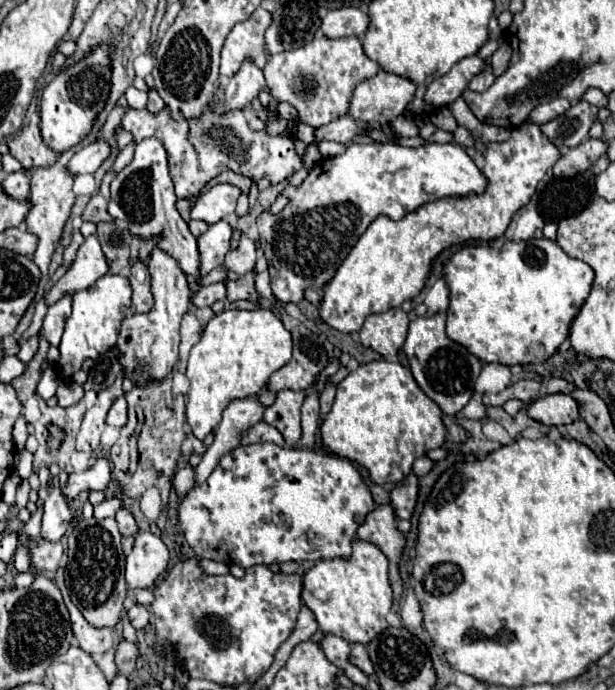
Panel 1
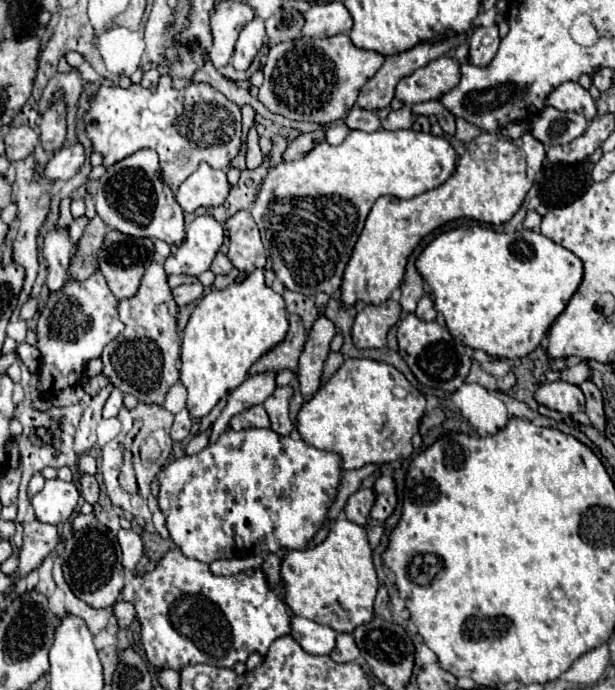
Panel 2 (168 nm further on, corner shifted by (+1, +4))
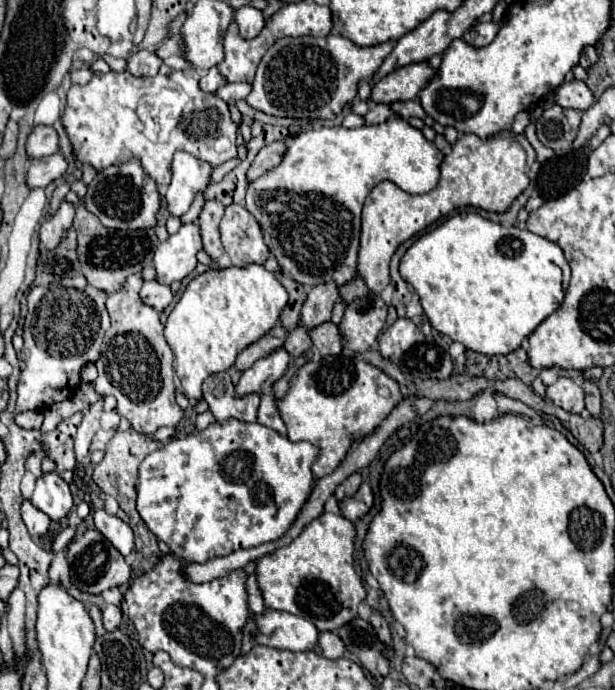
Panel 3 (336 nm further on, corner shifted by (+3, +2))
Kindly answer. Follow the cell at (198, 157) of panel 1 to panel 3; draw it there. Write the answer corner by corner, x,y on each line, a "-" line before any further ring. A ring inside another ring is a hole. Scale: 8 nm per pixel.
166,64
160,66
158,74
152,78
136,78
130,72
94,72
94,78
86,86
74,84
68,90
68,102
62,116
66,134
76,150
82,164
90,164
96,170
104,170
112,164
122,164
132,156
140,158
144,170
156,180
160,188
166,188
172,176
172,158
176,152
188,152
198,160
208,160
212,166
236,158
236,132
238,126
230,118
228,104
214,92
200,90
200,76
194,66
184,70
174,70

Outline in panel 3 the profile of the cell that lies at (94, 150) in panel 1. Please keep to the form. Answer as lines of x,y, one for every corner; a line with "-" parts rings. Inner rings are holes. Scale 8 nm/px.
56,152
52,156
32,160
26,174
26,182
30,188
46,188
50,182
62,178
66,170
68,170
66,158
62,156
62,152

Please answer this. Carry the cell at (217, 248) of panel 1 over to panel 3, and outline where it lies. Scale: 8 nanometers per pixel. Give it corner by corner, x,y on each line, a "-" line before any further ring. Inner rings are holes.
196,222
182,224
182,228
162,242
154,254
154,268
162,284
184,280
194,272
198,260
196,254
202,250
200,226

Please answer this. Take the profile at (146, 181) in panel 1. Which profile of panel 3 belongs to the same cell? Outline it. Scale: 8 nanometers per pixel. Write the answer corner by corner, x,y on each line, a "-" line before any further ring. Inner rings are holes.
130,158
124,164
108,166
106,170
100,170
96,174
86,192
86,208
92,214
96,214
106,228
116,230
156,228
158,212
162,208
162,196
158,192
156,182
146,174
142,162
138,158

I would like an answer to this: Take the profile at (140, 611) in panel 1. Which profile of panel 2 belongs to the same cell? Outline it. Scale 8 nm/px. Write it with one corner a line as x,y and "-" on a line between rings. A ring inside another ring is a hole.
118,600
118,602
114,604
114,616
116,616
116,620
118,620
118,626
120,626
120,628
126,628
126,626
130,626
132,620
136,618
136,610
134,610
134,606
132,606
130,602

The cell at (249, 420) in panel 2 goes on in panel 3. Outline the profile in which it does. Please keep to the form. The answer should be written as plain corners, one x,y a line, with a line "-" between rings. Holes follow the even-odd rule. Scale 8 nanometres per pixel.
228,372
214,374
204,382
204,400
210,404
210,412
214,418
222,424
230,418
242,420
242,422
256,422
258,420
258,406
260,396
250,394
246,398
234,396
234,384
228,376

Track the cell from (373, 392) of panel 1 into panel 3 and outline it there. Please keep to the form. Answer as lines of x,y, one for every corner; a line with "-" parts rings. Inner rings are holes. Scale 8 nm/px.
326,356
320,362
304,364
284,400
278,402
280,416
288,428
292,442
312,442
320,448
320,456
312,466
316,478
332,474
356,440
376,432
384,418
404,400
400,384
384,370
360,358

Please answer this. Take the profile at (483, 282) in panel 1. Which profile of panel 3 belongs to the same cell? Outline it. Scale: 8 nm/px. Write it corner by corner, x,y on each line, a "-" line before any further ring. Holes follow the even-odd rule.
462,212
462,214
456,214
452,216
450,220
446,220
444,224
440,224
438,228
434,228
432,232
424,234
422,238
418,238
404,254
402,262
400,262
400,274
402,278
416,290
416,294
420,296
420,302
422,302
422,308
430,320
430,324
440,332
440,334
446,334
450,336
452,340
456,342
462,342
468,350
472,352
480,352
480,354
486,354
486,356
498,356
498,354
510,354
512,350
520,348
520,344
552,314
558,310
558,306
562,304
564,300
564,290
568,288
570,284
570,264
562,252
560,246
552,244
550,240
542,238
542,236
536,236
532,234
530,230
520,230
520,228
504,228
496,222
490,222
486,218
482,218
480,214
474,214
474,212

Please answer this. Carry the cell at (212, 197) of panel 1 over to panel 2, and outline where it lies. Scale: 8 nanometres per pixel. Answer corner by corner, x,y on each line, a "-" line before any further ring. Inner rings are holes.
200,164
200,168
180,184
174,198
184,212
194,212
200,206
220,206
226,200
228,190
230,184
222,170

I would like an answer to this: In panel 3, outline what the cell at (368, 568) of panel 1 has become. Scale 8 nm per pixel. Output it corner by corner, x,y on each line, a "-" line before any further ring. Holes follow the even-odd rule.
324,512
312,520
292,544
274,550
258,560
258,586
266,606
272,610
302,616
318,630
336,632
358,618
358,604
366,598
366,588
354,568
354,524
338,514

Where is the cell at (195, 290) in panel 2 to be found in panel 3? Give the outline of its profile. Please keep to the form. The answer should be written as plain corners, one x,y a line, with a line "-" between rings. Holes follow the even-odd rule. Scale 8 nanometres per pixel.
154,280
154,282
144,282
140,294
142,294
142,300
144,300
146,304
154,306
156,310
164,310
164,308
174,300
174,294
172,294
170,286
160,284
160,282
156,282
156,280

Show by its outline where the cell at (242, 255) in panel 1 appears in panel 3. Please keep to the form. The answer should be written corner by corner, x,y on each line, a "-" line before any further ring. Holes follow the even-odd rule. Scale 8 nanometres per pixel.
240,204
228,206
220,222
222,246
232,266
246,268
250,264
264,264
270,256
258,222

